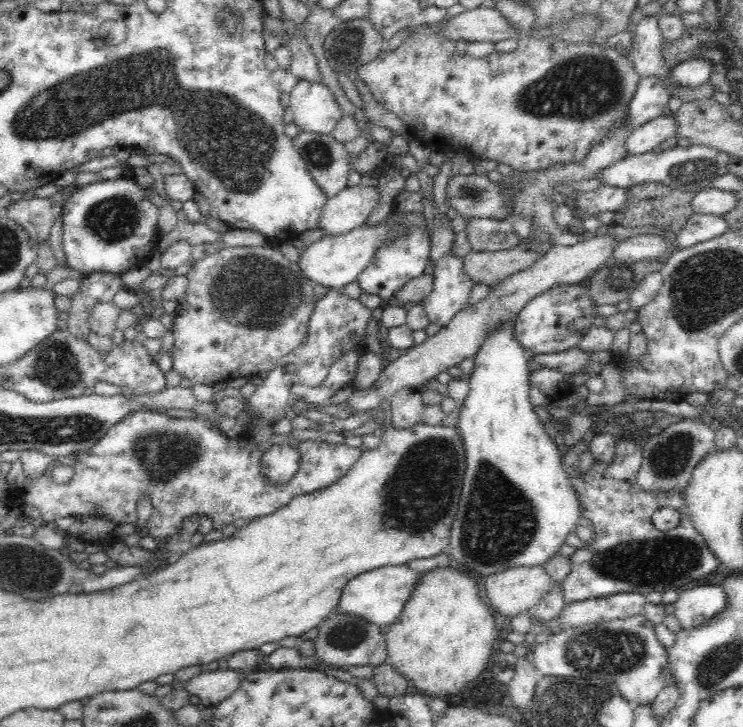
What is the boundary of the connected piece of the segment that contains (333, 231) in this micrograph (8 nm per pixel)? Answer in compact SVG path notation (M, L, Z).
M358 184L352 188L344 188L333 198L328 198L319 228L326 230L328 235L342 235L360 227L380 204L383 192L376 186Z

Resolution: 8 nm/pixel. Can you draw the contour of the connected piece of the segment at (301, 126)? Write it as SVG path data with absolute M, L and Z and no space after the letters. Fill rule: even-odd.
M298 80L290 92L289 106L294 124L302 132L330 135L345 115L321 80Z

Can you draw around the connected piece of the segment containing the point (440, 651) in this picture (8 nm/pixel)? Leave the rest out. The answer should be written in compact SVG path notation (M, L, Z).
M454 563L447 567L430 569L418 575L414 590L410 592L400 616L386 632L387 658L384 663L394 666L400 675L406 677L418 691L422 691L428 697L431 694L458 694L467 682L474 681L479 674L488 669L491 657L496 654L494 642L498 637L498 631L495 626L492 607L480 599L478 585L466 569Z

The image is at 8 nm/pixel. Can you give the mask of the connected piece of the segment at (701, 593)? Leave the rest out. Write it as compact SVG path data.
M708 584L708 586L692 586L690 590L679 593L678 599L673 603L674 613L683 629L690 630L706 624L709 620L720 614L727 605L725 590L720 584Z

